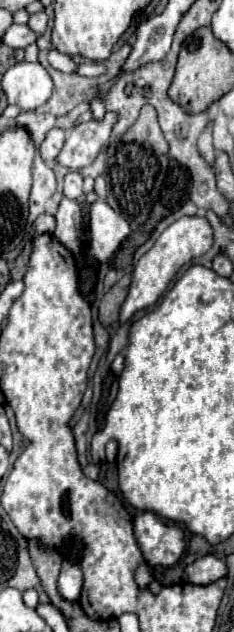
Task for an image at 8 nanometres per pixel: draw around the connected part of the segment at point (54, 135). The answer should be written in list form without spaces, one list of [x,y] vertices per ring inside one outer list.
[[[54,127],[54,129],[48,131],[44,143],[40,145],[40,155],[42,155],[44,161],[54,161],[58,157],[58,153],[60,153],[60,149],[64,145],[64,139],[66,139],[64,133],[66,131],[58,129],[58,127]]]

